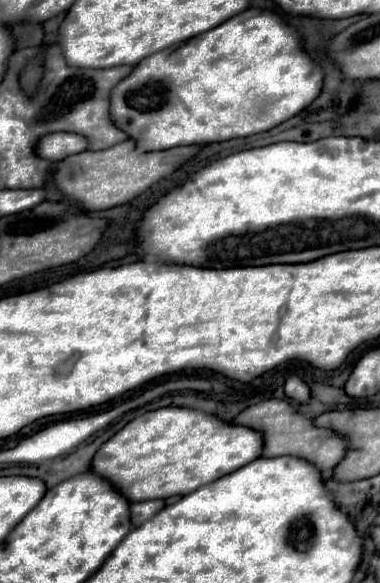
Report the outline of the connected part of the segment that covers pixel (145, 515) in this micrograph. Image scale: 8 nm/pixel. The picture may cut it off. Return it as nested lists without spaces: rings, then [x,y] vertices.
[[[160,499],[130,503],[130,521],[132,521],[132,527],[142,525],[146,519],[150,519],[152,515],[156,515],[162,507],[164,507],[164,501],[160,501]]]

